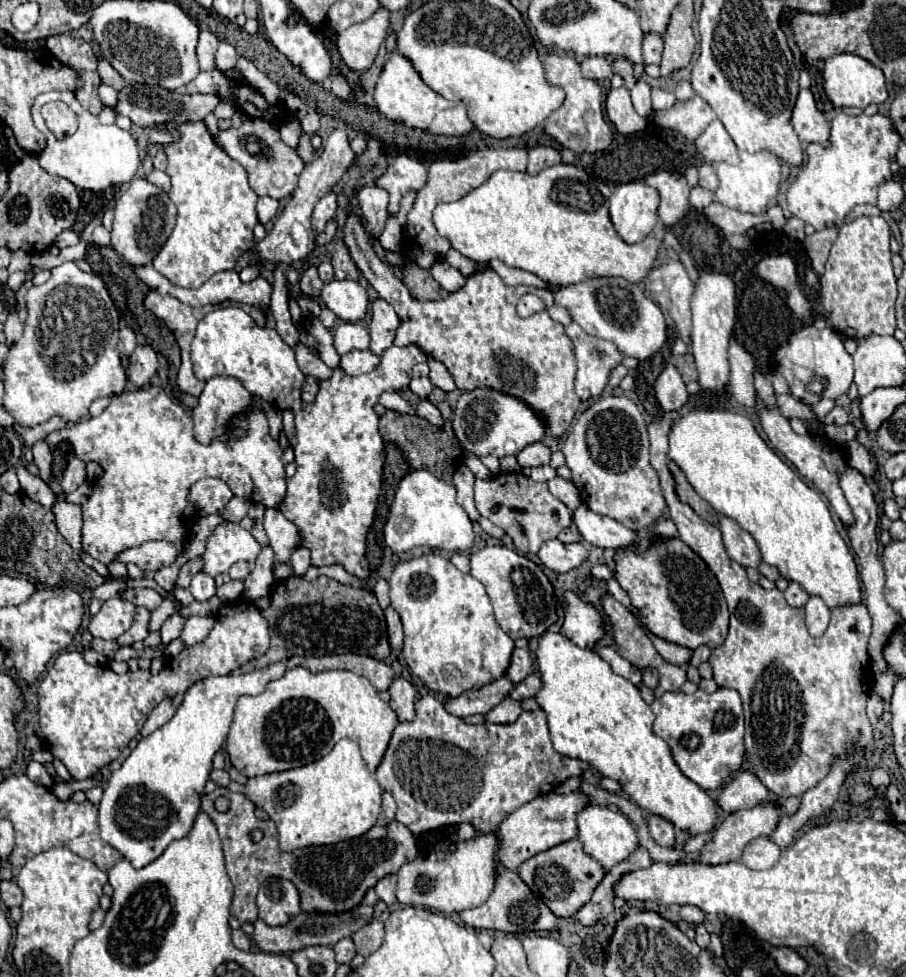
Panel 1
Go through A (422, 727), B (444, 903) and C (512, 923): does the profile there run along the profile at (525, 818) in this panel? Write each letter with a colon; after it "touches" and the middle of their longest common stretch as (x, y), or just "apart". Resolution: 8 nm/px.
A: touches (523, 805)
B: touches (498, 849)
C: touches (509, 869)

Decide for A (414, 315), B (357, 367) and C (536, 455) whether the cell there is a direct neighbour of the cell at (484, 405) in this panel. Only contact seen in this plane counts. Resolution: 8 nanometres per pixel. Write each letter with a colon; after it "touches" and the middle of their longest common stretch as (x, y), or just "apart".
A: touches (516, 399)
B: apart
C: touches (527, 445)

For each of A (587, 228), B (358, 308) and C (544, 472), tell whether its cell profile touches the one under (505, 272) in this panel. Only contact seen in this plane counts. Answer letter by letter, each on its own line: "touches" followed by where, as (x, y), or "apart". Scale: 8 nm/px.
A: touches (519, 267)
B: apart
C: apart

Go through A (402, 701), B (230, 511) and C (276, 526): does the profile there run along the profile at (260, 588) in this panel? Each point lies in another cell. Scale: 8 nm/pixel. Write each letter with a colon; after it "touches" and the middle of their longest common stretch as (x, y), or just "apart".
A: apart
B: apart
C: touches (272, 553)

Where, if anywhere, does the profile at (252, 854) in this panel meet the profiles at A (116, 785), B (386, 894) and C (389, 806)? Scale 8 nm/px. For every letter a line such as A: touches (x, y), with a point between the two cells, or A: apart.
A: touches (201, 802)
B: touches (382, 878)
C: touches (385, 825)

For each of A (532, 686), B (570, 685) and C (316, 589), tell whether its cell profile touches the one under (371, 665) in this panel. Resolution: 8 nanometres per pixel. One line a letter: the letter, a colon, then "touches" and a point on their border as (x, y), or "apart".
A: apart
B: apart
C: touches (335, 655)

